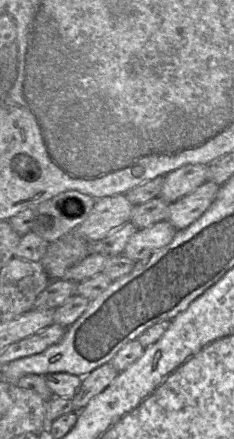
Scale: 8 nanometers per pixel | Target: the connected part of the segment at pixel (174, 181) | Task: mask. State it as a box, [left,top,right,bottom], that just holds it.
[157,164,209,204]

